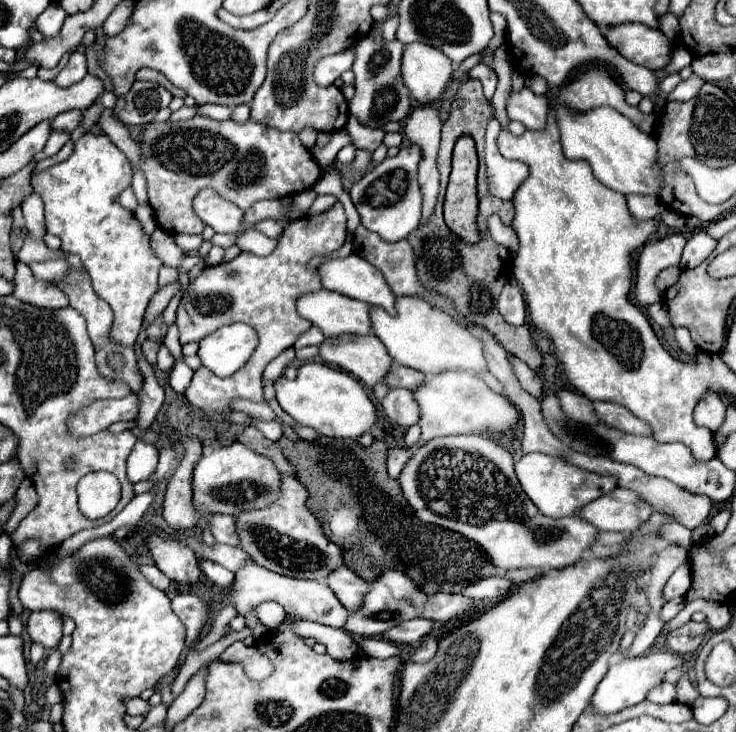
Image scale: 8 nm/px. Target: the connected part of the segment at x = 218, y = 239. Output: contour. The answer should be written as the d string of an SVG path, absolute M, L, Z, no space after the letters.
M214 234L214 236L212 236L212 244L222 246L222 248L230 248L230 246L236 244L238 236L240 236L240 234Z

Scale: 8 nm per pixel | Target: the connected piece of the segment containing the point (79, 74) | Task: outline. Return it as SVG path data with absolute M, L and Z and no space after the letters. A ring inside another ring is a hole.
M70 54L68 64L60 70L60 74L54 78L54 82L60 88L66 88L66 86L76 84L84 76L86 76L86 56L84 54Z

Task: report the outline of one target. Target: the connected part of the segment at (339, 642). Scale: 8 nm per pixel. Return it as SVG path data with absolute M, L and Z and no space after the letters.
M303 620L293 625L289 625L283 621L276 629L272 629L272 631L284 629L288 626L300 636L304 636L305 638L313 637L320 643L323 643L328 648L328 654L334 660L338 660L338 662L348 662L348 660L356 658L356 654L358 654L354 638L348 632L344 632L342 628L338 630L338 628Z

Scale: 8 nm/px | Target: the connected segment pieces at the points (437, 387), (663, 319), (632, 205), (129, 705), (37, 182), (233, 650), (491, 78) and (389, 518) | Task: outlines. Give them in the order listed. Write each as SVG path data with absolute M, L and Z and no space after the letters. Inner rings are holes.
M438 372L436 376L426 376L424 384L420 388L412 390L416 396L416 404L420 404L420 440L416 446L408 448L414 452L414 448L420 448L420 444L436 438L436 436L450 436L450 434L504 434L512 432L516 428L516 422L520 418L518 410L502 396L492 392L478 376L468 372Z
M662 302L654 304L654 306L648 306L648 314L650 318L654 318L654 322L660 324L660 328L672 328L672 320L670 320L670 314L666 310L666 306Z
M632 194L626 196L628 200L628 208L634 214L634 218L638 220L648 220L648 218L656 218L664 212L662 202L658 200L658 196L640 196L640 194Z
M124 698L124 706L126 706L126 712L130 716L138 716L138 714L146 714L150 710L148 702L142 700L142 698Z
M86 132L76 142L68 160L32 176L32 190L44 202L46 232L58 236L64 250L80 256L98 296L114 310L112 340L120 346L134 346L144 310L159 289L159 271L163 266L152 252L150 236L142 230L134 212L112 200L130 184L132 166L124 152L106 134L92 132Z
M242 641L231 644L220 656L225 662L240 662L244 664L248 676L252 680L262 680L272 674L272 664L266 656L262 656L254 646L245 646Z
M478 64L478 66L474 66L474 68L468 72L468 76L470 76L470 78L478 78L478 80L482 82L482 86L484 86L484 96L490 100L492 94L494 94L494 90L496 90L496 74L494 74L494 70L490 70L486 64Z
M282 436L278 444L294 466L296 478L310 492L306 500L308 510L320 520L328 540L342 548L344 564L366 582L374 580L384 568L396 568L406 572L426 594L454 594L482 576L496 574L488 556L474 542L456 532L428 526L414 516L400 492L400 484L386 472L388 452L384 442L376 440L370 448L364 448L356 440L320 438L316 442L292 442Z

